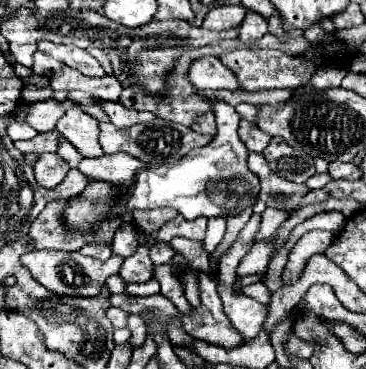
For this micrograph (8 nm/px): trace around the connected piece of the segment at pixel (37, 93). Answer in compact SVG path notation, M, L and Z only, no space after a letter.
M28 84L22 92L22 98L24 98L24 104L30 106L32 102L40 102L40 100L50 100L52 98L52 88L46 86L46 88L36 88L32 84Z

